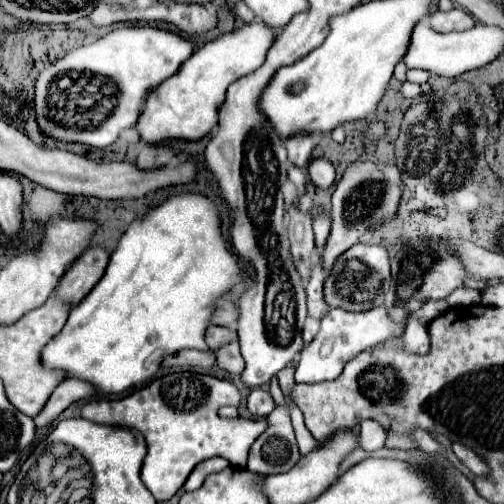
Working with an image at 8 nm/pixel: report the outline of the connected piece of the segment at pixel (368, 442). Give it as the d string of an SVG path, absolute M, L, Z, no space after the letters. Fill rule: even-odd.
M376 423L374 425L376 429L362 429L360 431L360 445L366 449L366 451L376 451L380 447L384 447L384 439L386 439L386 433L384 429Z

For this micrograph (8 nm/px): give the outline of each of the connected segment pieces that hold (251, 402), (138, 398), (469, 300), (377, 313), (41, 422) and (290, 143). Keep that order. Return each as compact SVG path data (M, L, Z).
M252 389L248 395L248 409L254 417L268 417L268 413L272 413L274 399L266 389Z
M186 371L186 373L180 373L180 375L170 373L170 375L164 375L160 379L154 379L144 389L134 391L130 397L118 399L114 405L106 405L104 399L92 399L82 407L80 415L84 419L90 419L90 421L96 421L96 423L102 423L102 425L120 425L120 427L138 429L142 433L144 441L146 441L146 447L148 447L148 453L146 453L144 465L142 465L142 481L150 489L150 493L156 497L156 501L168 501L184 485L190 471L204 459L220 455L236 467L246 467L248 451L250 451L252 443L258 439L258 435L264 433L266 418L244 419L244 417L236 417L236 419L222 419L218 415L218 409L222 405L238 407L238 403L240 403L238 389L230 381Z
M456 289L446 301L448 301L450 307L458 307L458 305L469 307L470 305L477 305L480 303L481 293L474 289Z
M374 307L364 313L330 309L328 315L322 319L318 335L302 351L302 359L296 367L296 383L320 383L320 381L336 379L350 359L354 359L364 349L370 349L370 347L390 339L392 335L398 333L398 327L400 325L388 317L384 307Z
M66 379L62 381L52 397L48 399L48 405L42 409L40 417L36 417L36 427L42 429L46 425L50 425L66 407L70 407L72 403L80 401L80 399L86 399L86 397L92 397L96 393L96 389L88 383L88 381L80 381L80 379Z
M296 133L288 137L284 143L288 149L288 161L298 167L304 167L310 161L314 145L316 145L314 135L308 135L308 133Z

